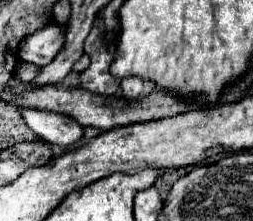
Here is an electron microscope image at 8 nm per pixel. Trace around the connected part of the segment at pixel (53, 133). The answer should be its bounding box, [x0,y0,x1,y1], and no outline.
[19,109,83,147]

